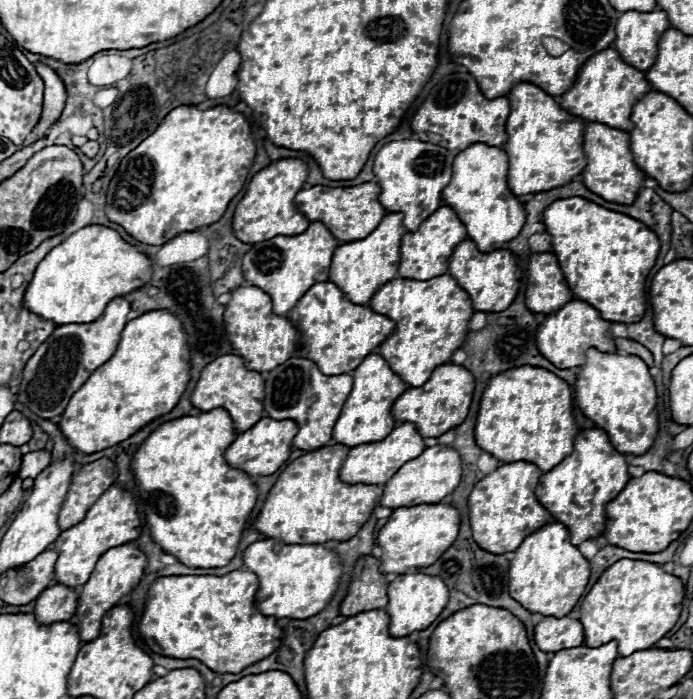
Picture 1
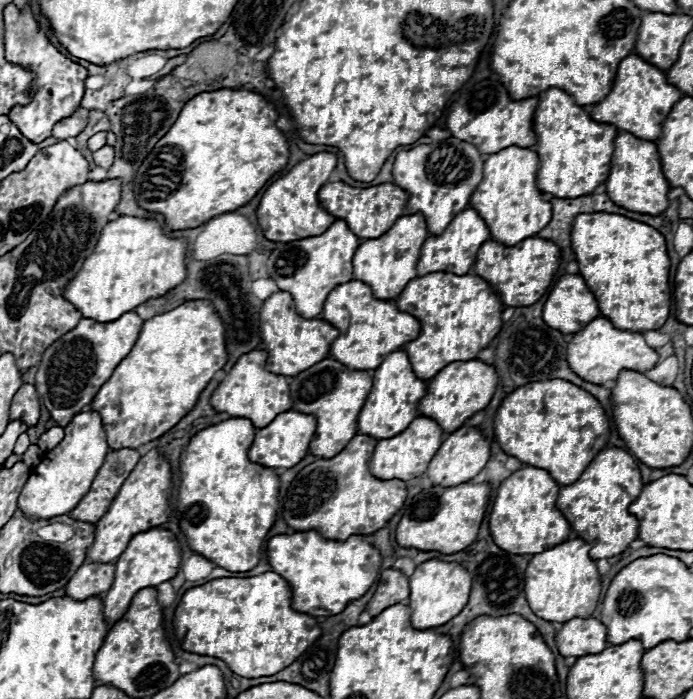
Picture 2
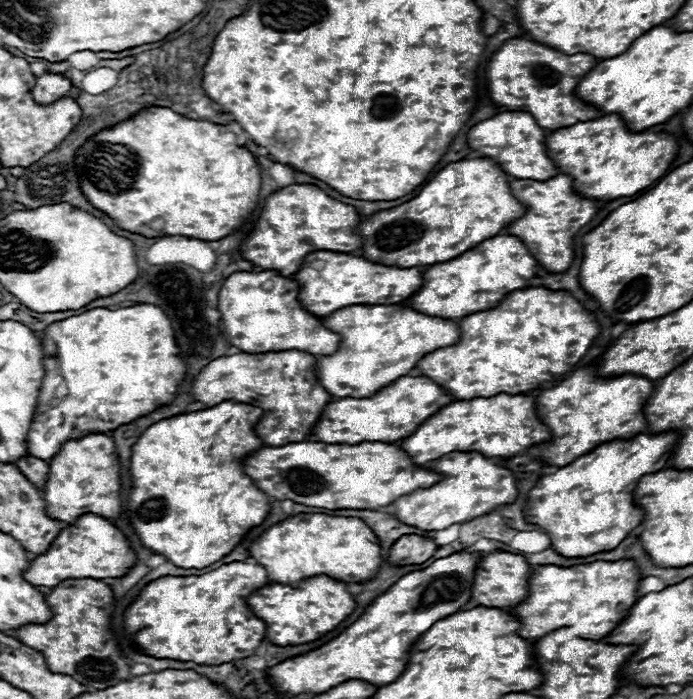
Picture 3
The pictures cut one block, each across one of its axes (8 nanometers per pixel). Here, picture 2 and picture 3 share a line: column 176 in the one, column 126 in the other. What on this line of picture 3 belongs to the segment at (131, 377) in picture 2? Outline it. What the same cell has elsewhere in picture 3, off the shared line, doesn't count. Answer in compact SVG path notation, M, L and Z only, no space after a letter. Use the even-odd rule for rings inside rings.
M134 304L118 310L92 308L84 314L52 322L42 334L42 348L46 352L46 374L42 378L32 428L28 430L28 452L42 460L50 460L58 452L60 444L68 438L80 438L96 432L106 434L120 424L128 424L150 414L158 406L172 402L186 372L184 358L174 342L170 320L158 306L150 304Z

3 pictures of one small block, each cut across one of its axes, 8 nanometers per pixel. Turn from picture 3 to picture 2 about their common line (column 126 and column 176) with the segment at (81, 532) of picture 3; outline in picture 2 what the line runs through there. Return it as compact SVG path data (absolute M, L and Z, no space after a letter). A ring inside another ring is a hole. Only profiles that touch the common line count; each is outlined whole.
M152 528L152 530L136 534L130 540L128 548L114 562L116 564L114 582L112 582L106 598L102 598L102 602L104 602L104 620L118 622L124 616L124 612L128 610L128 606L130 606L130 602L132 602L132 598L138 590L158 586L158 584L168 582L170 578L174 578L176 572L178 572L180 562L182 562L182 552L180 552L176 536L170 530Z

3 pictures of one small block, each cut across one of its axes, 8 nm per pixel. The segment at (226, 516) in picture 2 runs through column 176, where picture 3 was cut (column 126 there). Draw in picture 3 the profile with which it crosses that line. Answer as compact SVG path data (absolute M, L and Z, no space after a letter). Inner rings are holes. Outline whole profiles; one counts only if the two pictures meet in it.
M222 402L206 410L164 418L142 432L132 446L132 490L124 506L124 516L128 516L142 546L150 548L154 554L162 554L178 568L200 570L224 558L252 526L262 524L272 500L242 472L242 458L264 446L254 434L254 424L260 416L262 410L256 406Z

